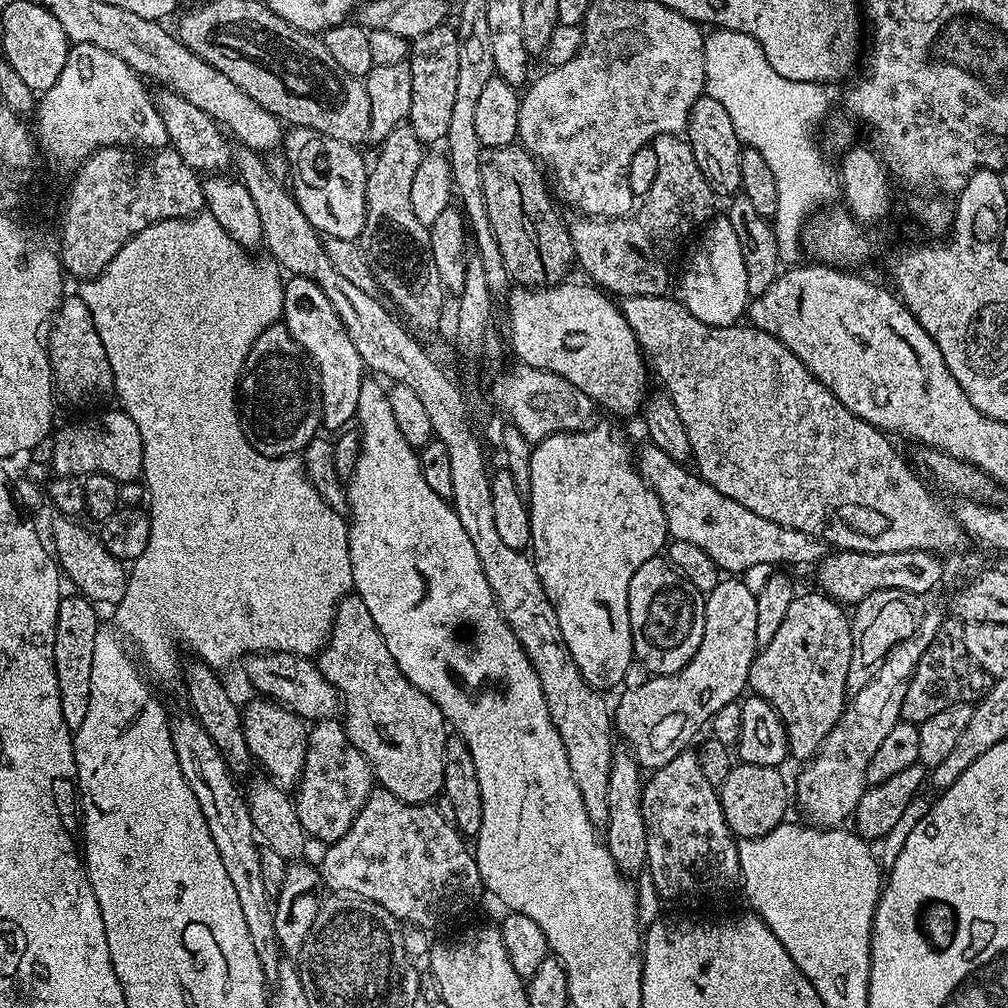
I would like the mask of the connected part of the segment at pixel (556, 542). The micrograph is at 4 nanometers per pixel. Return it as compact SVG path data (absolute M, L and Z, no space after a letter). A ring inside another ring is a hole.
M593 423L591 426L579 432L559 432L550 438L540 441L532 449L530 458L530 494L528 501L528 513L530 514L530 530L532 531L532 542L530 555L532 562L538 570L538 578L558 614L558 626L562 630L562 638L566 638L566 646L586 682L594 689L604 688L619 689L624 682L626 668L634 659L632 655L632 631L630 630L630 614L628 613L628 595L630 594L630 578L634 578L634 570L642 566L642 562L657 559L665 551L669 543L668 523L666 514L662 510L662 502L654 490L642 479L640 472L634 463L634 452L623 434L612 424Z

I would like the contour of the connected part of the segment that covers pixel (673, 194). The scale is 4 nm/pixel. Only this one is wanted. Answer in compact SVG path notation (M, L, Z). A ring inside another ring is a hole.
M669 134L667 136L657 136L654 141L654 149L656 148L656 173L652 176L652 185L648 188L648 193L644 196L644 201L639 201L638 207L631 214L622 216L619 218L593 218L585 216L583 214L577 215L577 220L569 219L567 221L568 233L572 239L572 245L576 251L576 260L578 264L588 271L587 279L591 281L596 288L603 290L605 293L611 294L616 298L623 298L626 296L662 296L669 291L668 287L673 287L674 284L674 272L672 276L672 267L676 264L676 255L680 252L680 247L684 244L684 239L697 230L703 229L707 225L708 221L713 219L714 211L712 212L712 200L714 201L714 193L710 185L708 185L708 179L702 174L702 170L698 166L698 162L694 158L692 153L692 147L688 144L687 139L680 134Z

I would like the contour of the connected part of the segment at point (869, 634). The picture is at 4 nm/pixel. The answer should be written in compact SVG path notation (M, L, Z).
M878 590L855 605L852 622L852 661L848 675L848 690L854 694L866 686L866 682L876 674L876 669L888 659L888 654L896 643L910 638L919 626L926 608L921 597L906 590Z

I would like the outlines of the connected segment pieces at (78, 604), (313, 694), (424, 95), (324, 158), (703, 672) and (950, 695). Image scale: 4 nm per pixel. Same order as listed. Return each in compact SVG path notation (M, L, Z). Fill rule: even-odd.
M79 594L61 595L58 606L58 618L54 626L54 670L58 678L58 694L62 702L62 718L66 718L66 726L78 729L86 718L86 710L90 710L90 666L94 662L94 638L102 631L102 624L96 617L97 605Z
M262 652L247 661L244 672L248 680L263 697L283 704L306 722L333 719L341 711L340 694L320 673L319 667L309 657L295 656L289 652Z
M445 22L430 30L430 34L422 34L411 41L407 62L414 78L414 90L406 124L426 146L432 146L435 140L443 141L450 130L450 109L454 106L454 90L458 87L458 34L455 27Z
M309 128L287 129L282 140L282 155L290 173L290 191L302 213L325 237L359 241L366 222L366 182L370 171L360 157L361 149L338 138L330 138Z
M724 578L712 592L707 593L704 601L704 629L702 642L698 650L681 672L673 676L652 676L644 686L633 689L624 688L619 693L620 701L614 704L614 728L625 740L627 751L636 758L637 764L644 770L655 770L666 766L678 753L685 751L688 744L700 732L700 727L707 725L712 716L722 706L737 703L748 688L750 666L756 660L758 651L758 602L756 593L749 590L740 578Z
M955 618L945 619L937 637L922 654L917 669L913 671L906 698L902 698L900 719L903 723L918 726L926 722L926 718L946 710L946 706L975 705L984 699L984 695L992 689L993 683L994 677L982 670L982 666L978 666L974 658L970 658L970 650L966 650L964 641L964 625Z

